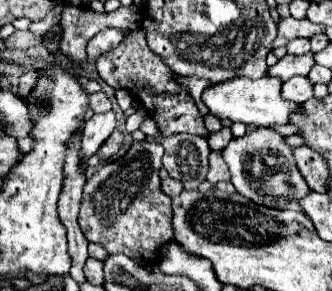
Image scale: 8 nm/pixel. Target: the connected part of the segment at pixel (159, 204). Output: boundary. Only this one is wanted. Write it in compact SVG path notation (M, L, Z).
M134 141L122 159L110 161L100 167L84 185L82 207L80 207L80 227L88 241L102 245L108 253L126 253L128 257L140 261L142 265L158 265L160 263L160 247L172 239L172 199L162 191L160 167L162 167L164 147L160 143L150 141Z

